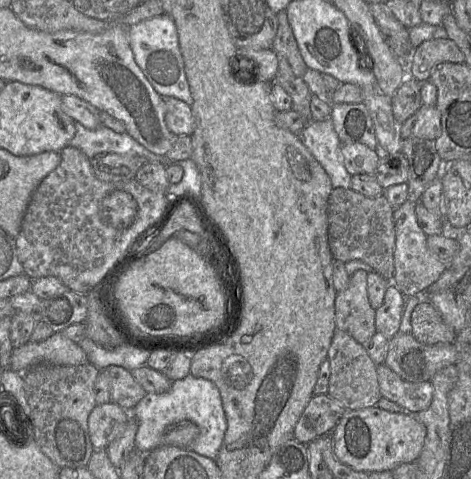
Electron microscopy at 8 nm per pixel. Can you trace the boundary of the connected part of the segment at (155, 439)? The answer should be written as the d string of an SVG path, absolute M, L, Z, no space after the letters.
M191 374L183 379L172 381L170 389L165 393L147 393L131 410L138 423L135 437L135 449L142 453L150 453L163 446L163 438L172 427L182 422L197 426L199 434L186 448L216 461L227 429L227 420L222 405L220 392L210 380L198 378Z

